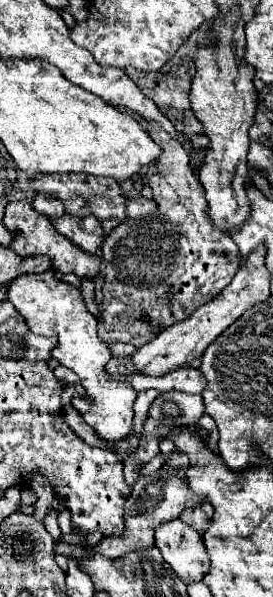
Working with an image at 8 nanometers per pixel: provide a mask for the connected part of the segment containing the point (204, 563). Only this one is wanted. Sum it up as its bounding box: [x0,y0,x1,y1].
[155,519,209,581]

